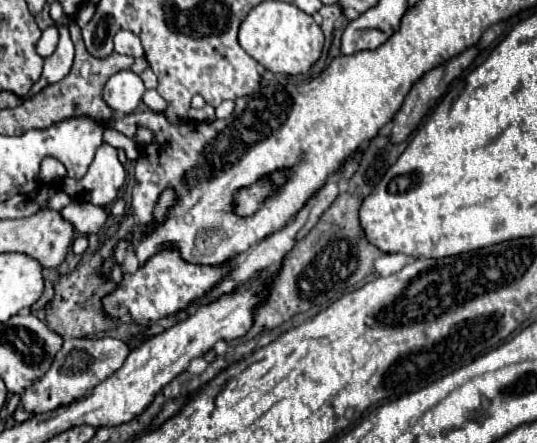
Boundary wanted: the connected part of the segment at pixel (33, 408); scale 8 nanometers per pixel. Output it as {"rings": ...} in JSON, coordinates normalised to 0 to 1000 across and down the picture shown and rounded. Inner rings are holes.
{"rings":[[[188,761],[188,765],[121,765],[106,806],[91,837],[69,856],[47,887],[39,887],[39,914],[50,932],[88,932],[114,914],[128,914],[173,883],[177,869],[196,860],[207,842],[214,842],[233,806],[240,801],[240,783],[233,770]]]}

